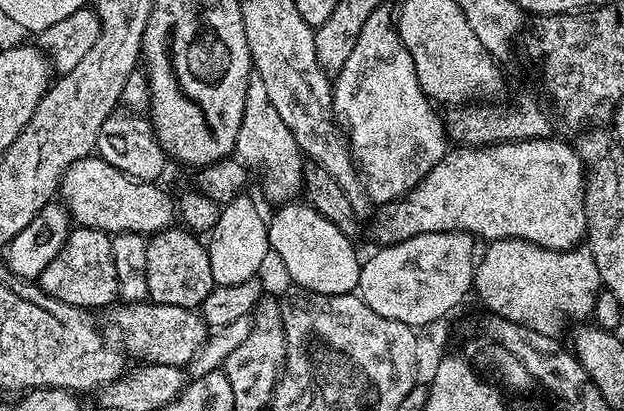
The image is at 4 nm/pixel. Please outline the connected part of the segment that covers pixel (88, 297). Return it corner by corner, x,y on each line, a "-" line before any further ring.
74,226
70,230
63,249
43,269
39,286
51,297
59,301
67,301
67,305
75,305
86,309
93,307
108,308
118,302
119,277
115,273
115,257
111,253
112,238
106,232
96,231
90,227

